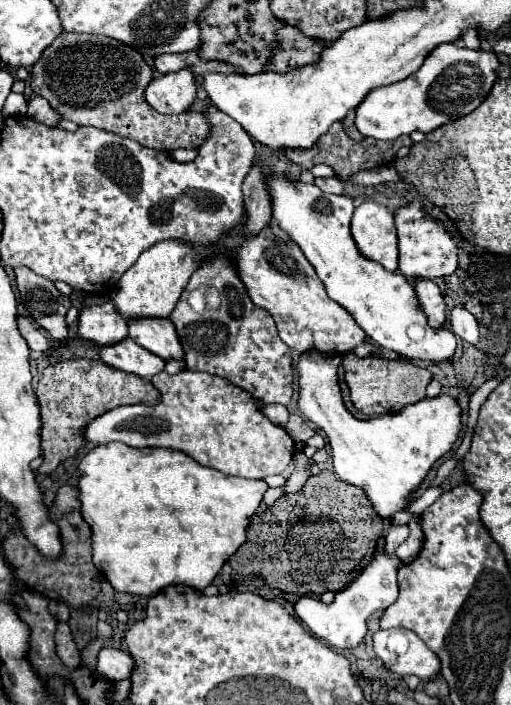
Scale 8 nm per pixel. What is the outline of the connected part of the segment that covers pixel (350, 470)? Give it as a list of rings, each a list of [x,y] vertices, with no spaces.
[[[311,350],[303,354],[299,370],[299,410],[319,430],[323,430],[331,444],[335,474],[357,488],[371,500],[381,518],[393,518],[415,500],[415,492],[423,484],[431,466],[445,456],[457,440],[461,428],[461,408],[455,398],[441,394],[437,398],[423,398],[395,414],[383,414],[373,420],[357,420],[345,408],[339,388],[337,368],[339,356],[317,354]]]

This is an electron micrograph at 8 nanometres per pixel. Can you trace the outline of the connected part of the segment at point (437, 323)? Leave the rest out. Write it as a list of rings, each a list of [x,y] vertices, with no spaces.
[[[419,278],[419,280],[413,280],[413,290],[423,314],[427,316],[427,324],[431,328],[441,328],[447,320],[447,306],[439,286],[433,280]]]

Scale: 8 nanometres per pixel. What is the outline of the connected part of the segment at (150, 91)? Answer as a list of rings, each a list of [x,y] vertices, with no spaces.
[[[191,70],[155,76],[145,90],[145,100],[161,114],[181,114],[195,102],[197,84]]]

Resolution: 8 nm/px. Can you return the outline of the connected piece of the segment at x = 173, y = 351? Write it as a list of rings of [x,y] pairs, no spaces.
[[[153,318],[145,322],[129,322],[129,336],[149,352],[163,360],[183,360],[185,352],[181,348],[177,330],[171,320]]]

